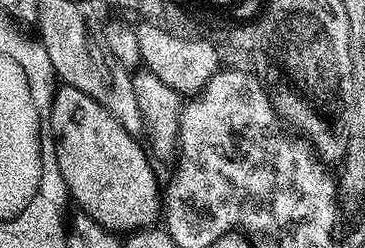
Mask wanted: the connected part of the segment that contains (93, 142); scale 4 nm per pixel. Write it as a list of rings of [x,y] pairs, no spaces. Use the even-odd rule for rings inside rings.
[[[60,85],[58,89],[56,89],[54,98],[50,99],[49,102],[49,111],[51,114],[49,129],[51,129],[52,136],[55,137],[53,153],[57,156],[58,169],[65,180],[65,184],[67,186],[65,190],[69,195],[70,201],[72,198],[72,200],[79,205],[78,209],[82,211],[82,213],[88,214],[93,220],[97,220],[97,224],[101,224],[106,230],[112,232],[134,232],[154,227],[161,218],[161,178],[159,182],[158,176],[155,175],[154,168],[151,167],[152,159],[149,157],[144,143],[140,141],[136,135],[129,133],[129,131],[123,128],[118,120],[116,120],[116,118],[108,112],[108,110],[101,108],[101,104],[97,104],[97,100],[93,100],[89,96],[85,96],[85,92],[81,92],[72,86]]]

